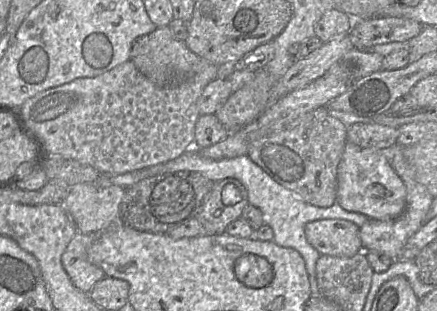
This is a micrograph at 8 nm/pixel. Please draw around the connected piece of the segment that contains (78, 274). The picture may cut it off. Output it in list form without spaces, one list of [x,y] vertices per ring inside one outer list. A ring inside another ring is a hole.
[[[77,232],[62,255],[63,268],[79,290],[89,293],[94,284],[106,277],[104,271],[88,260],[87,252],[97,234]]]

